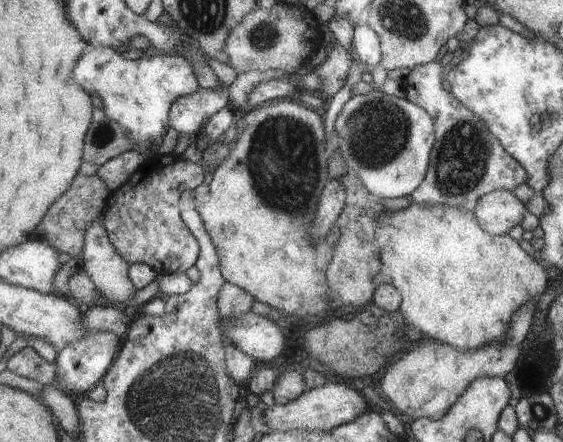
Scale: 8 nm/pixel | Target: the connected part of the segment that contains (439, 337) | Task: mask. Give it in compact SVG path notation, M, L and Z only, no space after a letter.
M411 202L409 207L382 213L377 219L376 244L380 248L383 274L391 278L402 295L400 310L407 325L417 327L428 339L461 351L500 342L512 315L525 302L537 303L547 285L543 265L531 259L509 234L495 235L480 226L475 213L457 206L428 206Z

